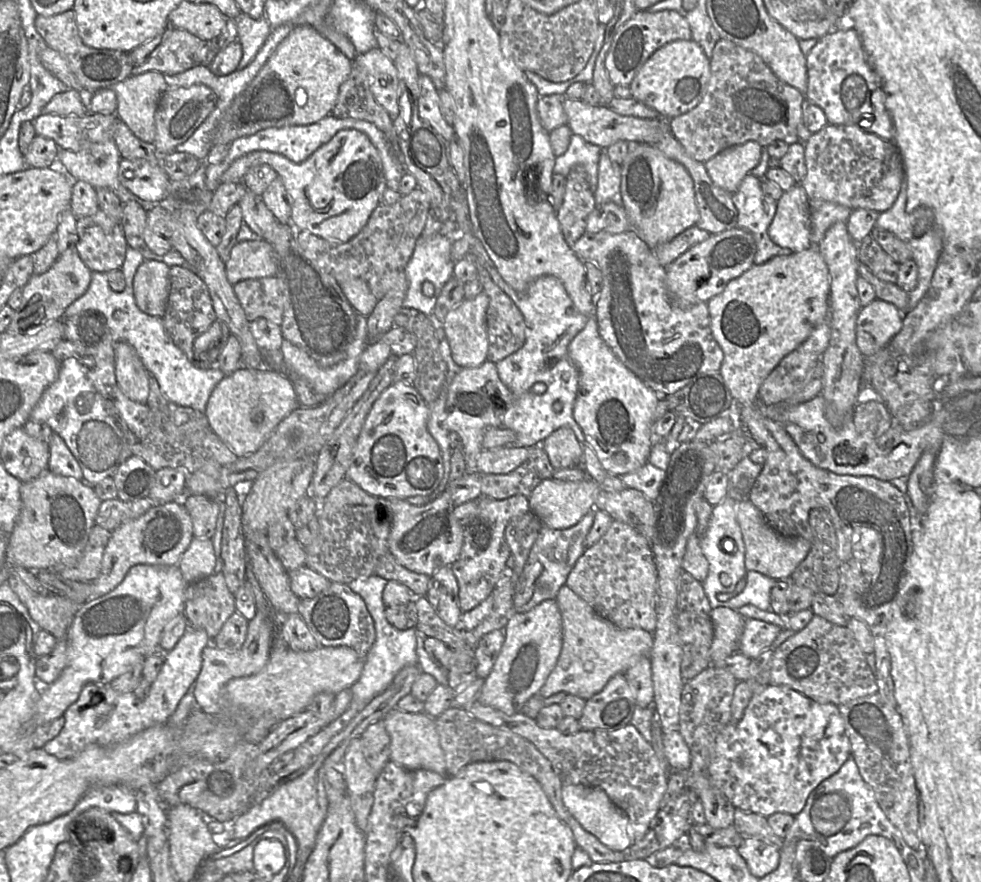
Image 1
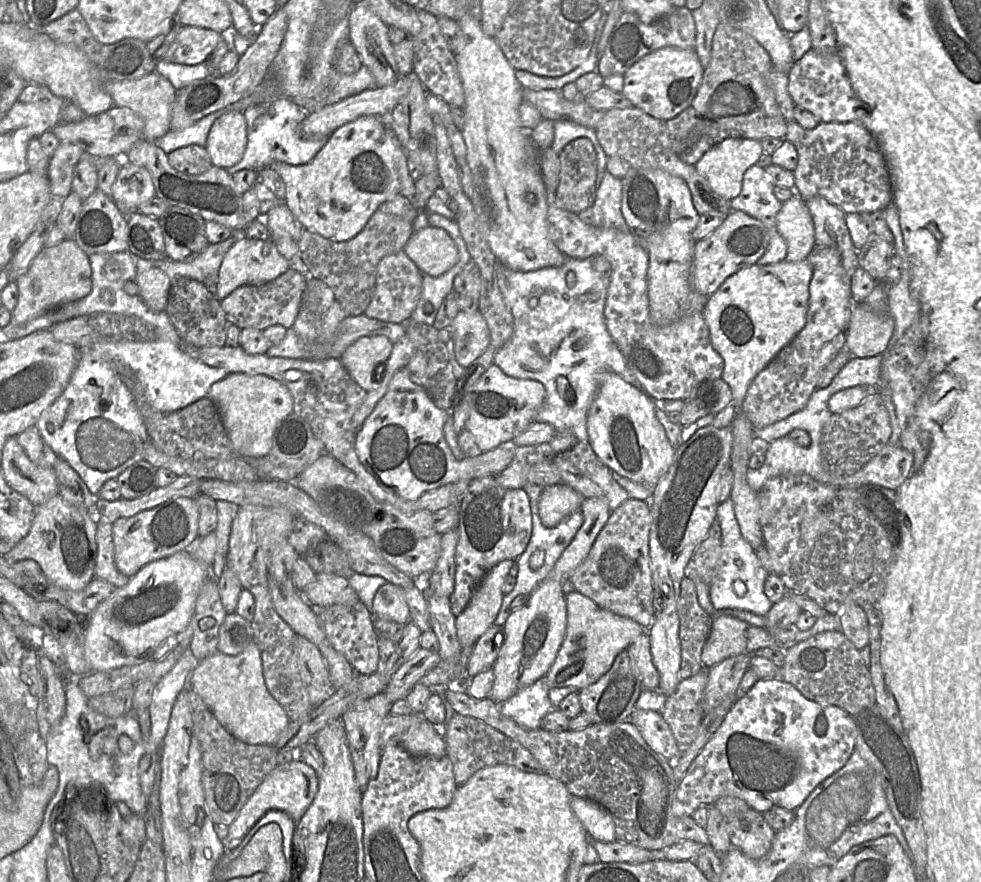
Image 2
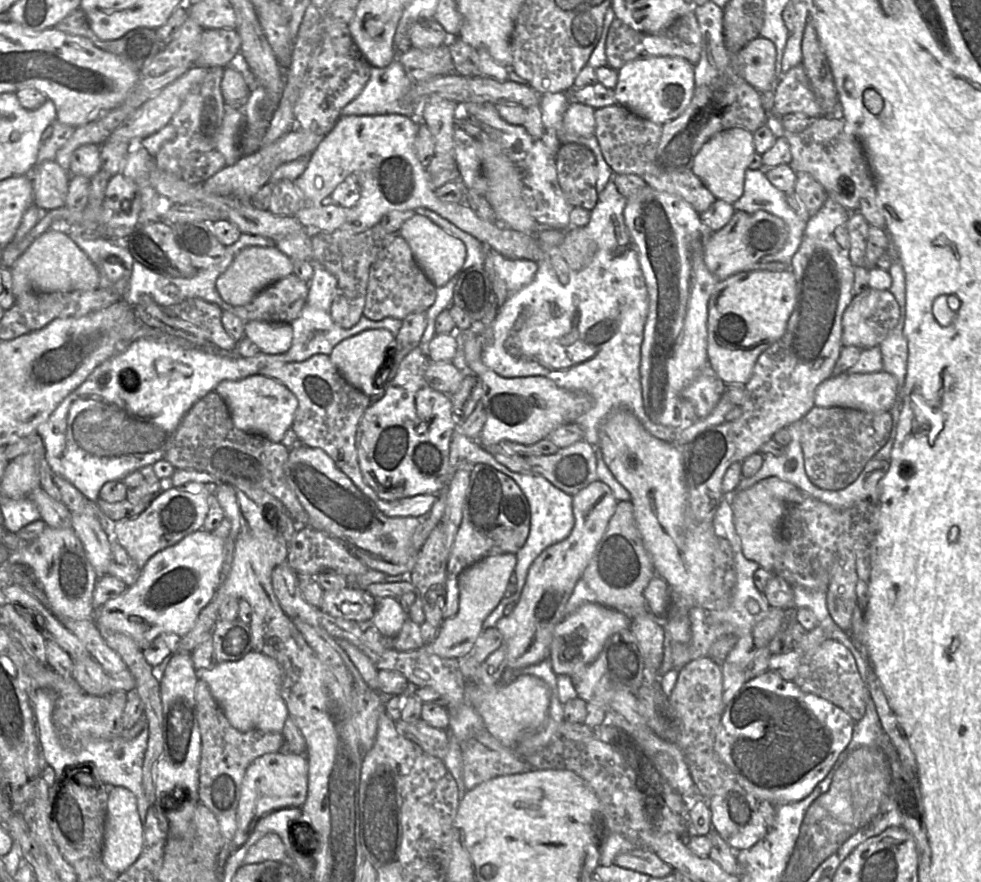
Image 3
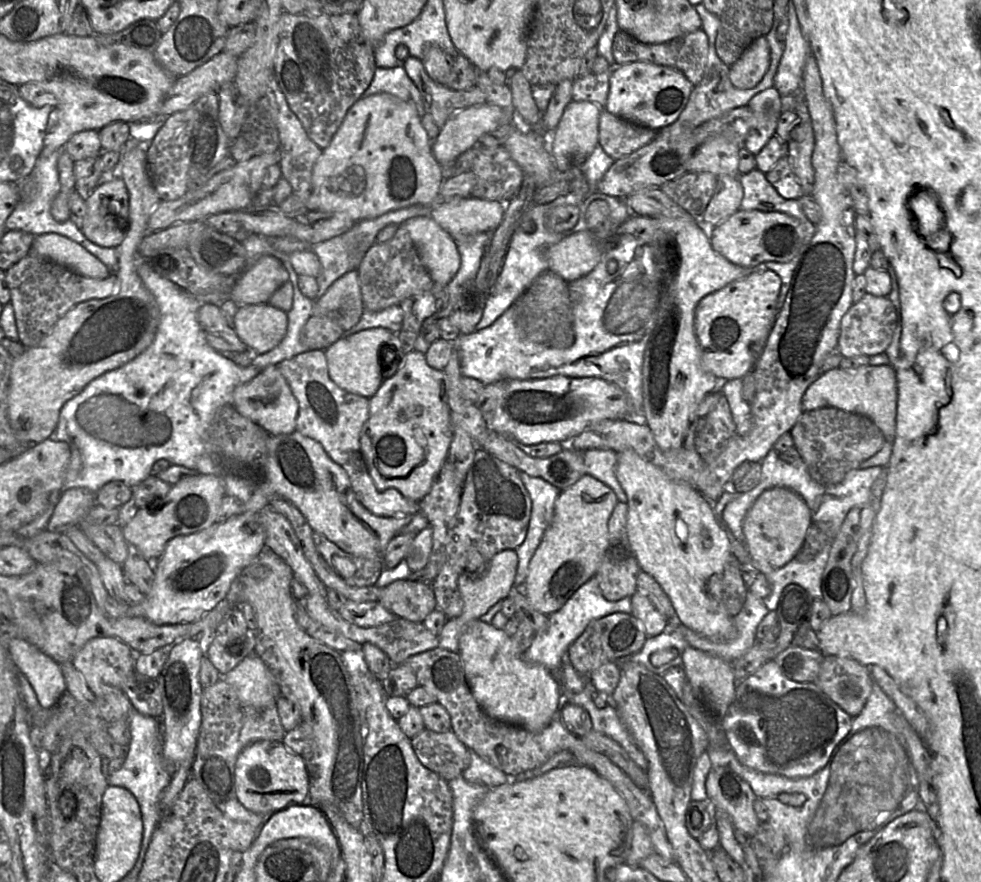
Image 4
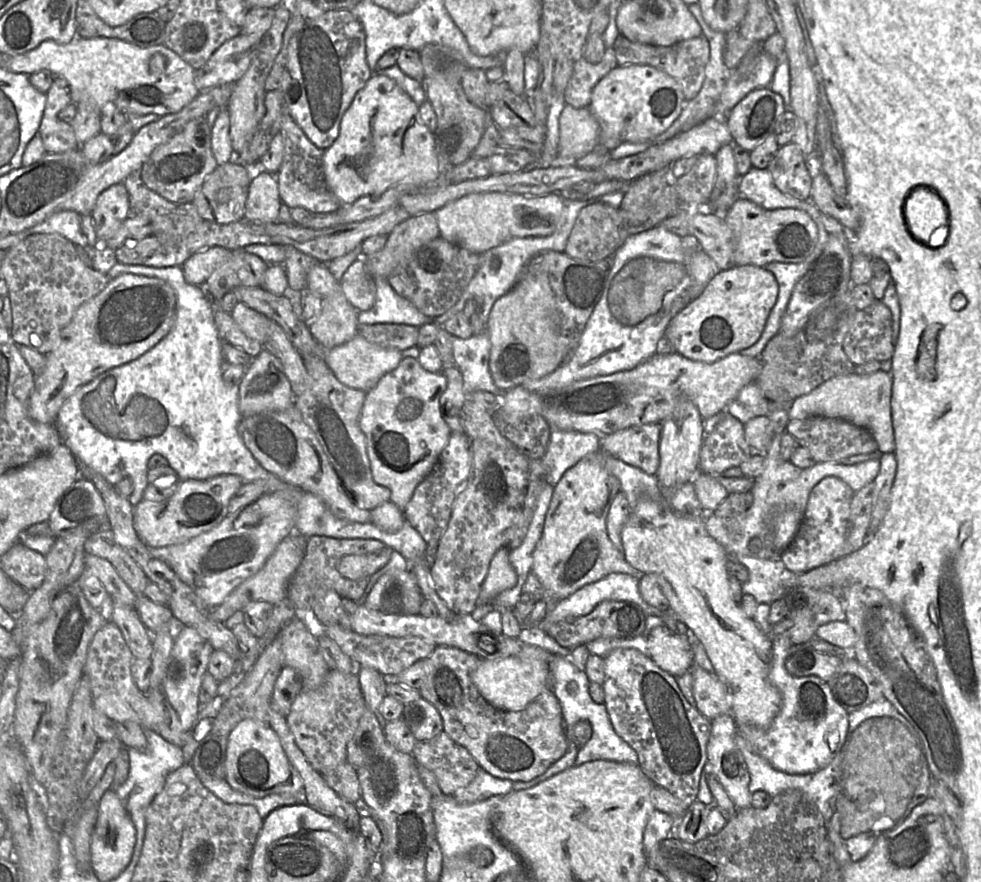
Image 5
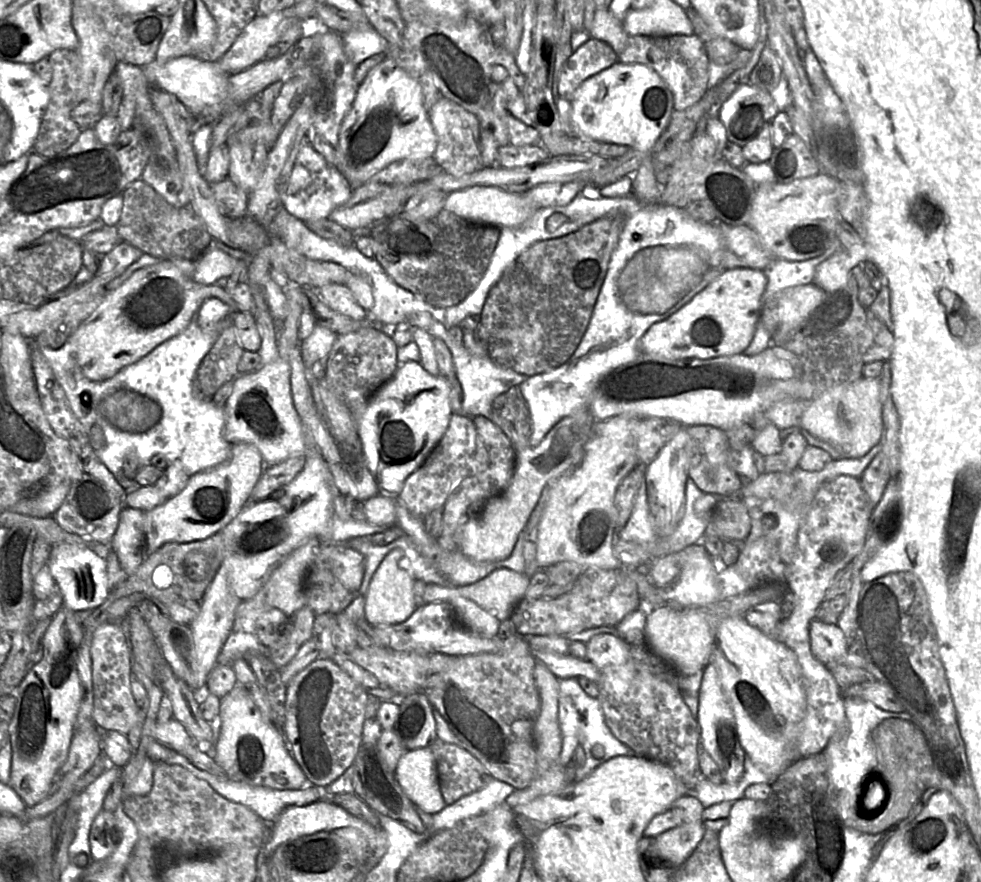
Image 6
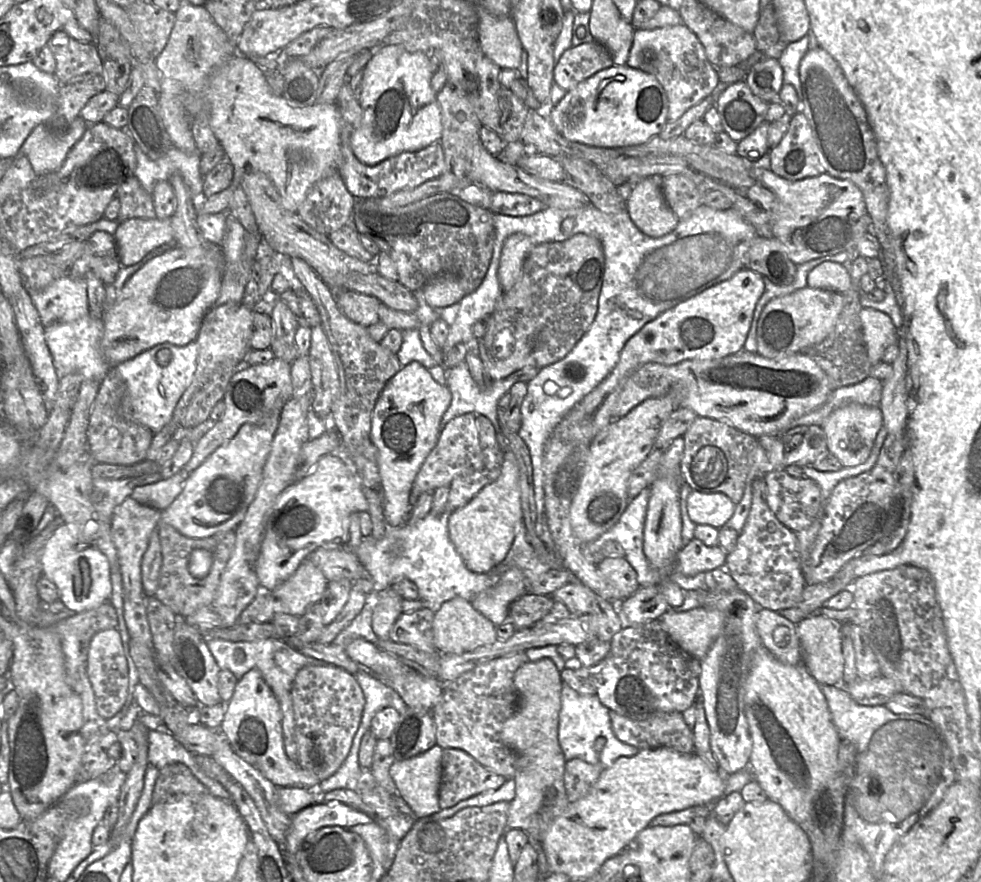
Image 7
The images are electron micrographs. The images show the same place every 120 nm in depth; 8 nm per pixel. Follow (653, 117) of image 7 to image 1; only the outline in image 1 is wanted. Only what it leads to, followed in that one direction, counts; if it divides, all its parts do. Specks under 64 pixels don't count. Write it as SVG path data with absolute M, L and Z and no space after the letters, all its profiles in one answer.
M675 40L657 49L643 64L629 85L631 98L654 109L661 118L672 119L695 108L706 93L710 59L691 40Z

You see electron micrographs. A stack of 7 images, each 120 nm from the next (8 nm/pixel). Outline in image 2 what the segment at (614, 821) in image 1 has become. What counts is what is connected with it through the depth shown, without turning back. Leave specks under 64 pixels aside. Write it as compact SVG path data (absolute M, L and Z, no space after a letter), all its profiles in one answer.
M578 796L571 797L570 806L590 839L604 843L616 841L614 821L605 808Z

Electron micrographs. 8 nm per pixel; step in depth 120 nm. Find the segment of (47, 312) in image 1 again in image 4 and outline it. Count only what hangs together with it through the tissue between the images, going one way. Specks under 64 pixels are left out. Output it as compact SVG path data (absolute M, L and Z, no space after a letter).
M56 233L37 235L31 253L89 278L105 279L111 273L104 263L83 246Z

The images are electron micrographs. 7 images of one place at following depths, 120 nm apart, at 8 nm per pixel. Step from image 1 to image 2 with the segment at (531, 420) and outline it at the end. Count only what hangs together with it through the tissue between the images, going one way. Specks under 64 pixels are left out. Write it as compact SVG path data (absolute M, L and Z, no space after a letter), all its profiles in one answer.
M567 258L566 262L560 267L548 267L527 272L515 271L502 265L500 262L497 262L496 278L503 299L510 308L514 318L514 333L510 341L496 351L494 355L494 364L496 364L507 376L518 379L537 380L544 385L546 390L545 402L541 407L541 409L537 412L534 422L549 423L556 429L556 432L571 430L575 434L578 442L589 443L589 436L586 424L587 413L597 394L601 374L604 372L616 373L629 384L639 387L639 383L636 377L627 366L624 356L622 355L618 346L613 341L606 326L604 317L604 307L606 303L610 279L601 277L595 271L591 259L575 259L575 258Z

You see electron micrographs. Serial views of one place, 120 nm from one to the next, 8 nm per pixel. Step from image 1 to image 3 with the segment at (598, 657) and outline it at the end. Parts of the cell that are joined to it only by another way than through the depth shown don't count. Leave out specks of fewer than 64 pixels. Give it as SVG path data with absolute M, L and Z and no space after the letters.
M599 603L582 604L573 613L564 617L554 628L549 652L552 670L557 676L571 676L584 665L596 660L607 638L623 629L629 629L630 624L631 618L622 612Z

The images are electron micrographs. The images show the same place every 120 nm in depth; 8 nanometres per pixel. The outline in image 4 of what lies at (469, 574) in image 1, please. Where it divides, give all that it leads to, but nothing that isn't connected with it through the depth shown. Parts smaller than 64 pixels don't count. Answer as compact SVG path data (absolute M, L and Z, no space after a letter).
M478 447L463 485L456 522L446 546L445 562L430 584L436 608L444 613L447 620L459 616L464 608L458 577L465 572L468 554L482 554L487 561L487 570L488 562L495 554L503 550L515 550L525 539L531 507L531 499L519 470Z

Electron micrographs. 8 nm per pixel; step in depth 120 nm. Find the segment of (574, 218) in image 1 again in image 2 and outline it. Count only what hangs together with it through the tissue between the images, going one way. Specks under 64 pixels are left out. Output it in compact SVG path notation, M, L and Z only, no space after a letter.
M578 138L567 144L561 153L560 180L556 204L579 214L592 208L596 200L597 155L587 138Z

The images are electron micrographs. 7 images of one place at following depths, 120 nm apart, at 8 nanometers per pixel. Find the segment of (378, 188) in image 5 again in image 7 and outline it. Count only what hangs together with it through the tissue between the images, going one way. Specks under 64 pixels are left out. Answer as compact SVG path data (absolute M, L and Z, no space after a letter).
M379 45L372 51L371 59L363 68L363 88L358 100L362 109L362 119L350 137L354 155L360 162L369 166L376 165L402 152L418 151L438 143L443 130L437 94L430 83L429 55L424 52L408 52L398 45Z

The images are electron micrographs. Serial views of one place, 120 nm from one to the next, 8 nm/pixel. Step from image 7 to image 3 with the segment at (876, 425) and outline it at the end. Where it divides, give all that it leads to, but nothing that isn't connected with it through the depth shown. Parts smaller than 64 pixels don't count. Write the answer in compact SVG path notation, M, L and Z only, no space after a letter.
M884 370L874 373L841 373L824 380L815 390L814 404L817 407L843 407L866 412L890 411L898 398L896 378Z

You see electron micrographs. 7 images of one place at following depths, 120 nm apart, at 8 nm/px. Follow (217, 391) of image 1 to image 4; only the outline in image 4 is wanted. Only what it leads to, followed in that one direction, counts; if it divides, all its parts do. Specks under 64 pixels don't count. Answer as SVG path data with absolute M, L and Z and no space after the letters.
M270 365L233 392L232 404L239 414L250 419L270 435L286 435L296 430L298 402L278 365Z

